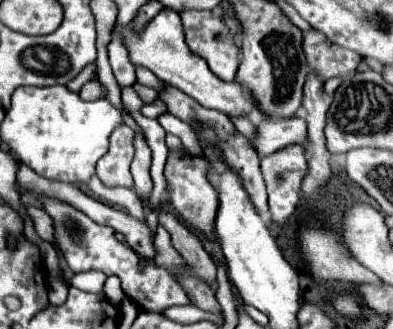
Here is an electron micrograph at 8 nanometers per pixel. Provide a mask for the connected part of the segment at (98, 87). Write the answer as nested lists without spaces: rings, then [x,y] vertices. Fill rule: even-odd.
[[[91,80],[91,82],[83,84],[79,96],[83,100],[99,100],[99,98],[105,98],[107,96],[107,88],[99,80]]]

